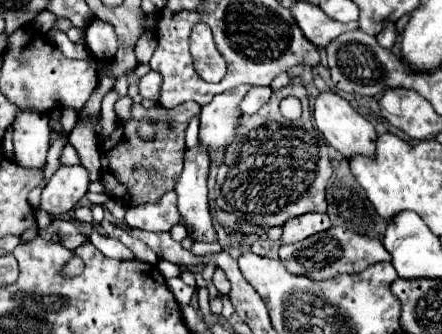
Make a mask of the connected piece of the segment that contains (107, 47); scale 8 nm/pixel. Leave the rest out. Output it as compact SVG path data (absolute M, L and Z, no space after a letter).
M93 18L93 22L89 22L89 26L85 28L85 42L97 62L111 62L119 50L115 28L99 18Z

